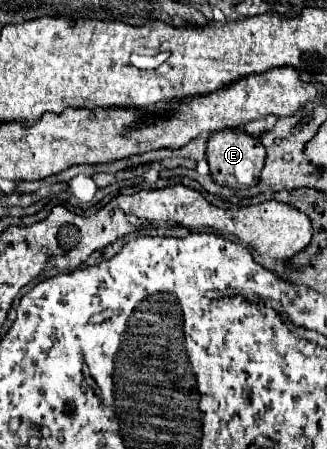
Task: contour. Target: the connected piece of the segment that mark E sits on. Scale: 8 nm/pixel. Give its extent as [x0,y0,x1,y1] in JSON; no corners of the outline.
[206,129,266,189]

